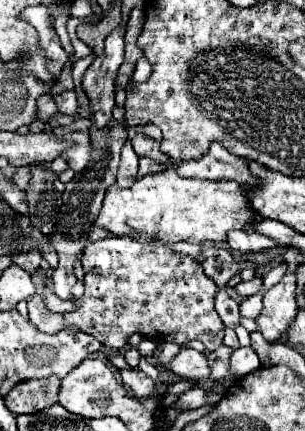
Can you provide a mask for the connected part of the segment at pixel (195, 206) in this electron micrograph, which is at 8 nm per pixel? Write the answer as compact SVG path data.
M167 170L137 178L131 188L111 184L95 226L111 232L113 236L133 234L139 240L159 238L161 242L169 244L179 240L201 244L221 242L227 238L229 230L241 230L255 218L255 212L245 202L245 188L241 184L181 178L173 170Z

